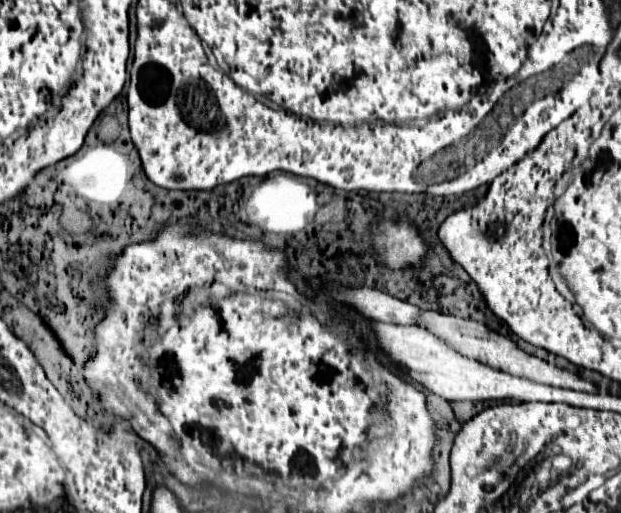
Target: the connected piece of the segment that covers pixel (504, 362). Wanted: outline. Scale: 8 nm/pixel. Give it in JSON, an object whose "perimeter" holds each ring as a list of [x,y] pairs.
{"perimeter":[[[424,311],[422,313],[422,323],[418,323],[418,327],[430,331],[432,335],[438,335],[442,341],[450,343],[450,347],[454,347],[454,351],[458,351],[460,355],[466,355],[470,359],[478,359],[480,363],[486,363],[494,369],[524,377],[524,379],[534,379],[534,383],[546,383],[552,387],[564,387],[564,389],[576,389],[576,391],[588,391],[588,393],[600,393],[596,385],[580,379],[578,375],[558,369],[534,355],[524,353],[514,341],[510,341],[508,337],[490,331],[486,325],[478,323],[478,321],[470,321],[470,319],[458,319],[454,315],[444,315],[444,313],[436,313],[436,311]]]}

